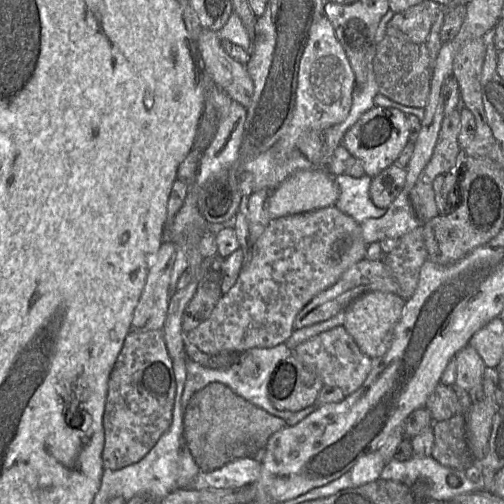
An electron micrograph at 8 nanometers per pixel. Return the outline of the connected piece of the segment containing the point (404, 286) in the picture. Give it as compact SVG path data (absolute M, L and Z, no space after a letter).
M422 225L403 235L399 246L384 257L383 262L398 282L403 299L407 300L414 295L418 287L420 269L428 259Z

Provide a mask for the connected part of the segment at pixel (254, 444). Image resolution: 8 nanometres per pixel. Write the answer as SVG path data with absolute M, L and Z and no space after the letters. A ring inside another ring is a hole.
M213 382L208 384L206 387L201 389L200 391L196 392L193 397L190 397L190 394L188 397L185 397L185 391L183 391L182 398L181 398L181 410L182 410L182 424L183 424L183 436L181 438L181 447L180 447L180 482L181 483L188 483L189 481L192 481L195 479L197 474L200 472L200 469L198 465L202 466L205 469L215 469L220 468L224 466L225 464L236 460L238 458L244 458L244 457L253 457L253 456L260 456L262 451L264 450L268 440L272 435L275 433L281 431L285 427L287 427L287 421L274 416L265 410L255 406L254 404L250 403L249 401L246 401L244 398L236 394L231 388L229 388L227 385L220 383L220 382Z

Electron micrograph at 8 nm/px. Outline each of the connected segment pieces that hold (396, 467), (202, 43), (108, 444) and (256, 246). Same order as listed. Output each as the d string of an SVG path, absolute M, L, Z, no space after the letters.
M413 456L407 461L392 459L385 465L380 475L380 479L382 480L398 481L410 488L419 478L426 478L431 482L429 499L432 500L452 501L457 495L482 490L482 481L480 484L471 482L466 477L464 469L458 470L445 467L436 461L432 456Z
M203 28L197 46L205 72L232 100L247 108L252 100L254 82L246 66L225 52L215 31Z
M131 330L111 371L103 415L104 468L118 470L137 463L170 428L177 392L172 358L163 330Z
M335 206L271 220L251 246L250 256L235 285L222 296L210 317L190 334L190 340L212 357L240 354L253 348L273 348L285 343L295 330L298 313L317 294L334 285L350 267L366 259L367 248L360 223Z

